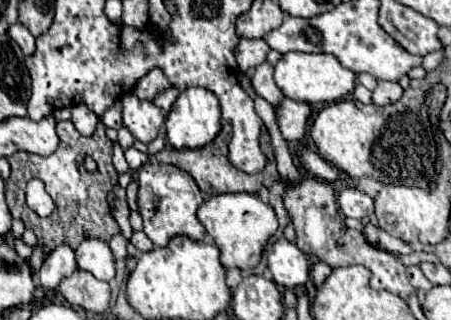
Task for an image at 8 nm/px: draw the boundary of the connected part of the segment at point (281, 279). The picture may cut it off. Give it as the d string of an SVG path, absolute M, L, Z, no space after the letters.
M279 238L269 252L269 270L273 282L283 288L303 286L309 278L309 262L305 252L287 238Z

